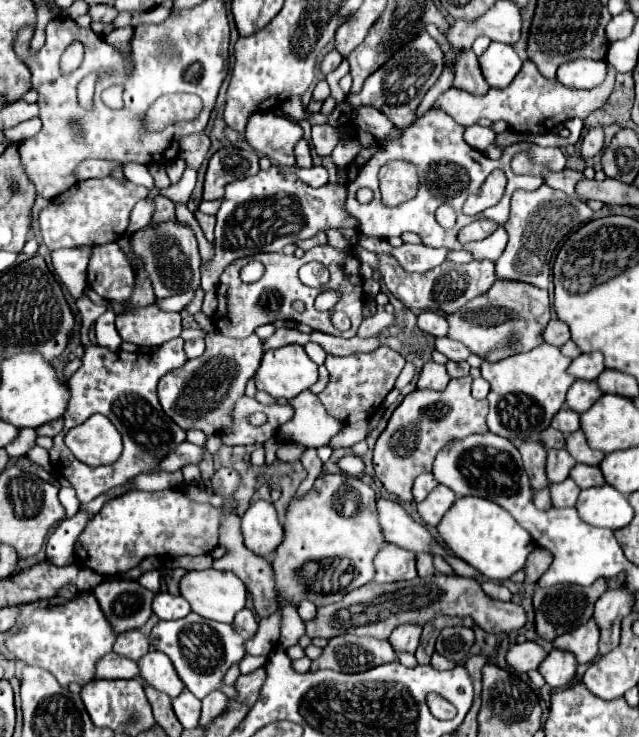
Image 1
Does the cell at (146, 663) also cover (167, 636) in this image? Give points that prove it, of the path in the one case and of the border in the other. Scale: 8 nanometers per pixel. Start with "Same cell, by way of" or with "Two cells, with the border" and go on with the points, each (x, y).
Two cells, with the border (152, 649), (164, 652), (171, 659), (186, 689)

